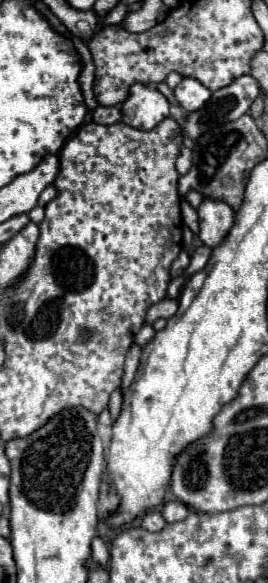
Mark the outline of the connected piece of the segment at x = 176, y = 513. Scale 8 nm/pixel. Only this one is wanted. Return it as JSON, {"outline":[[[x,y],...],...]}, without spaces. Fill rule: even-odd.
{"outline":[[[171,501],[171,503],[165,503],[163,509],[161,509],[161,515],[167,523],[173,523],[173,521],[181,521],[189,515],[189,509],[181,503],[181,501]]]}

